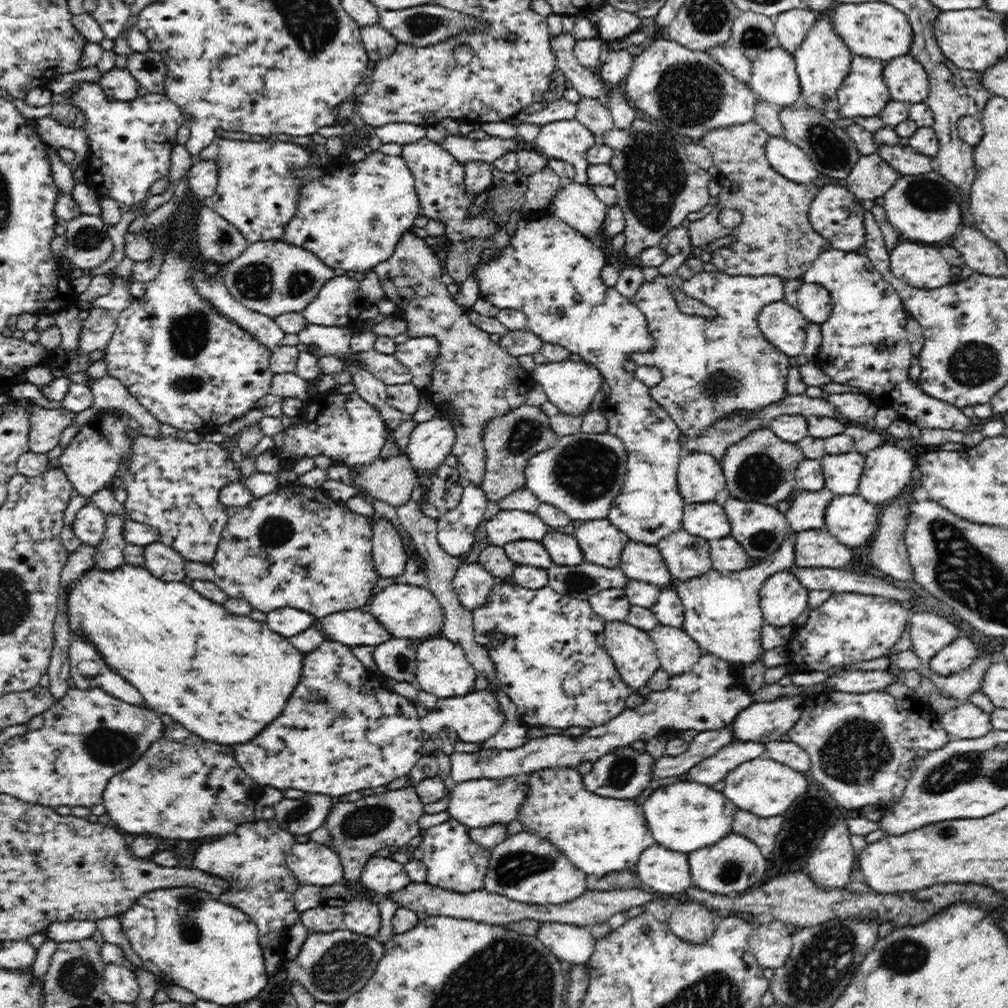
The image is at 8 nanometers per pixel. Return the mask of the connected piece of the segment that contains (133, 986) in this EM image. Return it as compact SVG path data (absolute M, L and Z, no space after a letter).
M114 962L104 964L102 985L115 1002L134 1002L140 992L134 970Z

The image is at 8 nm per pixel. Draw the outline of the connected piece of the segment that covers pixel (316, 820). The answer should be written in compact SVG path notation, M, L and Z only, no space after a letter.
M304 793L302 797L283 797L274 804L275 821L286 831L309 834L322 827L332 806L331 797L319 793Z

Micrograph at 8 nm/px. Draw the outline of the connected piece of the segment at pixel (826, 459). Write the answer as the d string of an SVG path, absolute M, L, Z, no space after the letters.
M858 451L846 454L827 454L820 459L825 488L835 495L856 494L865 467L865 455Z

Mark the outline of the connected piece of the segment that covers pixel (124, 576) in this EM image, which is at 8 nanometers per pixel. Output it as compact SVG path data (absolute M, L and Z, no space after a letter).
M124 564L119 569L108 572L94 571L87 566L87 572L79 578L77 585L69 592L68 600L71 630L85 636L92 642L92 645L96 646L98 653L104 657L104 661L108 663L110 669L122 675L140 692L149 709L159 715L166 714L172 717L175 722L182 724L205 741L234 746L252 740L257 734L260 734L260 730L264 730L268 724L272 724L272 720L276 720L282 714L290 694L296 690L296 686L300 683L306 654L297 650L289 641L289 637L274 632L264 621L256 621L248 615L229 613L222 605L204 598L204 595L198 594L190 585L186 585L182 581L164 582L152 576L144 566Z

